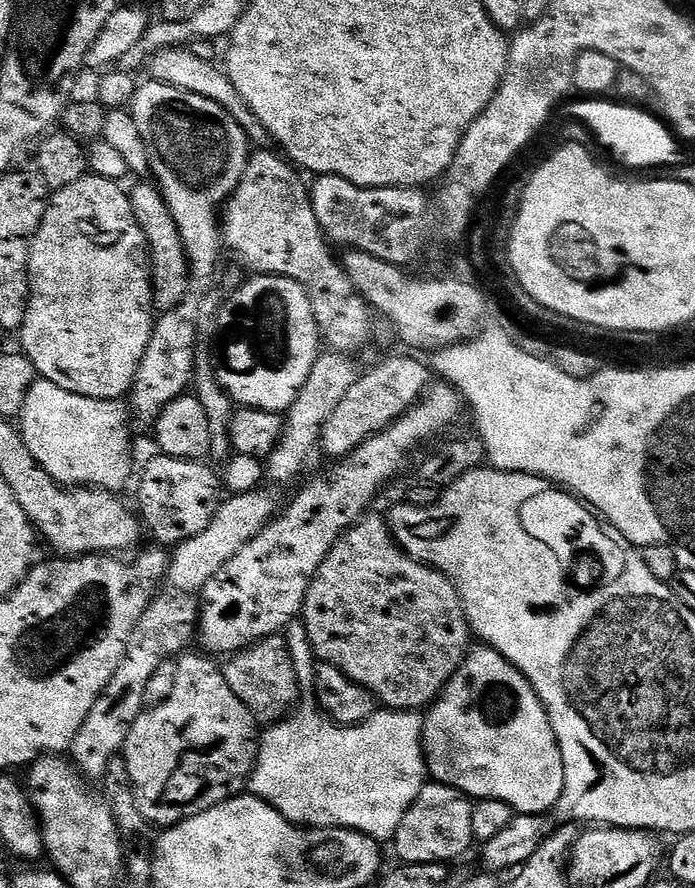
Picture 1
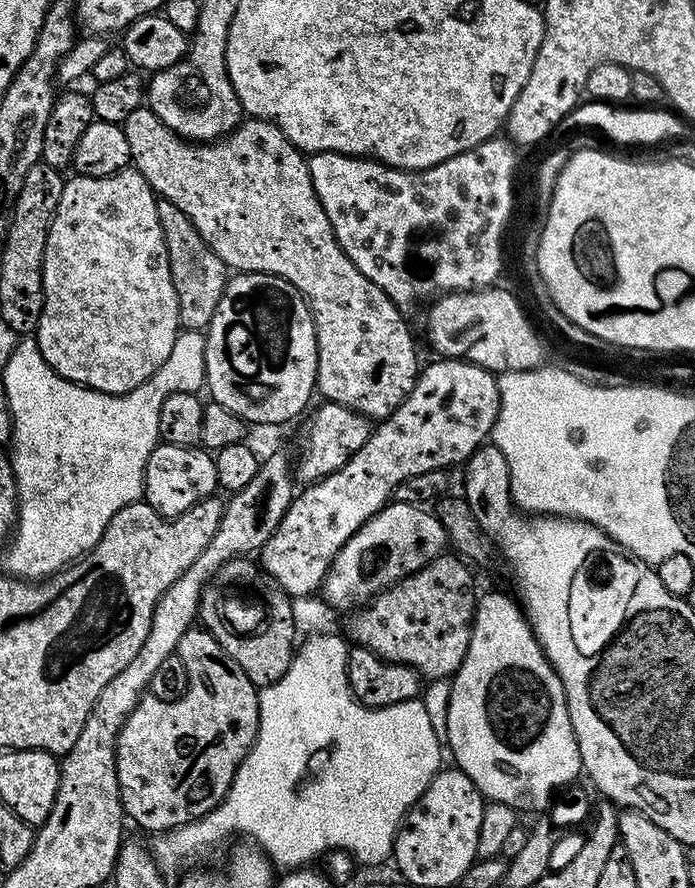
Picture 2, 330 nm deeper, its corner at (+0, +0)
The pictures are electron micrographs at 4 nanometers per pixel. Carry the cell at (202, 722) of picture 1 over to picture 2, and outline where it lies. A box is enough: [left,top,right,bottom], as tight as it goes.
[116,631,260,834]

